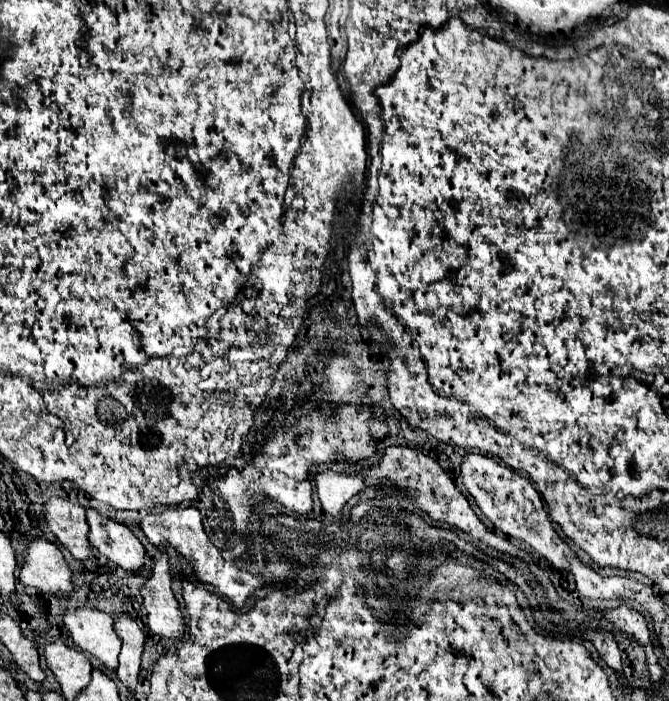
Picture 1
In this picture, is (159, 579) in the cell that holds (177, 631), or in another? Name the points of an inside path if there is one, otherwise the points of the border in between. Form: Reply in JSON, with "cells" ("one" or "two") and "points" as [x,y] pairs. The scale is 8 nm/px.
{"cells":"one","points":[[160,609]]}

